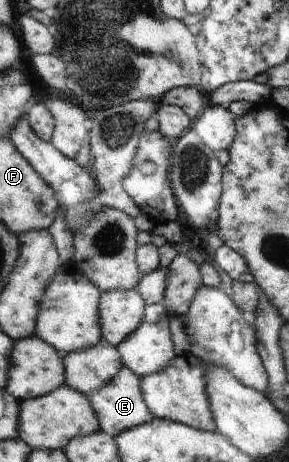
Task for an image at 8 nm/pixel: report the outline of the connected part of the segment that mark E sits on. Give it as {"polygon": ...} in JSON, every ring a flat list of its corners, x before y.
{"polygon":[[127,366,115,379,110,380,99,391,93,391,89,398,96,408,102,429,114,437,118,437,122,432,132,428,153,422,153,419,156,418,145,400,142,378,136,372,133,372,132,368]]}

